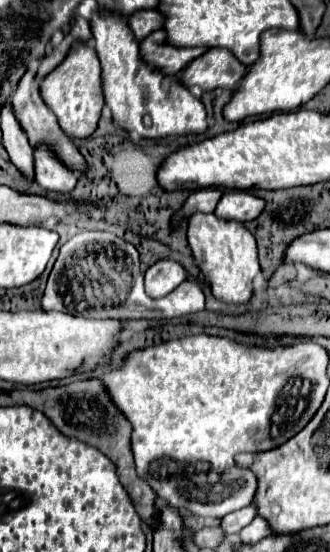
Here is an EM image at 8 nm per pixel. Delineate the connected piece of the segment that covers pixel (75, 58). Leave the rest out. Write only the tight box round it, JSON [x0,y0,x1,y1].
[41,44,103,138]

